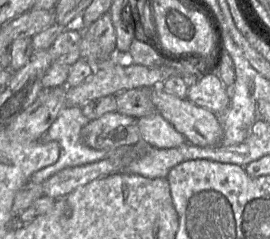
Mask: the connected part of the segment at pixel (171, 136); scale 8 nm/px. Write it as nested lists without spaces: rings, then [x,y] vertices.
[[[157,110],[138,118],[141,140],[160,149],[175,148],[183,144],[185,137]]]

